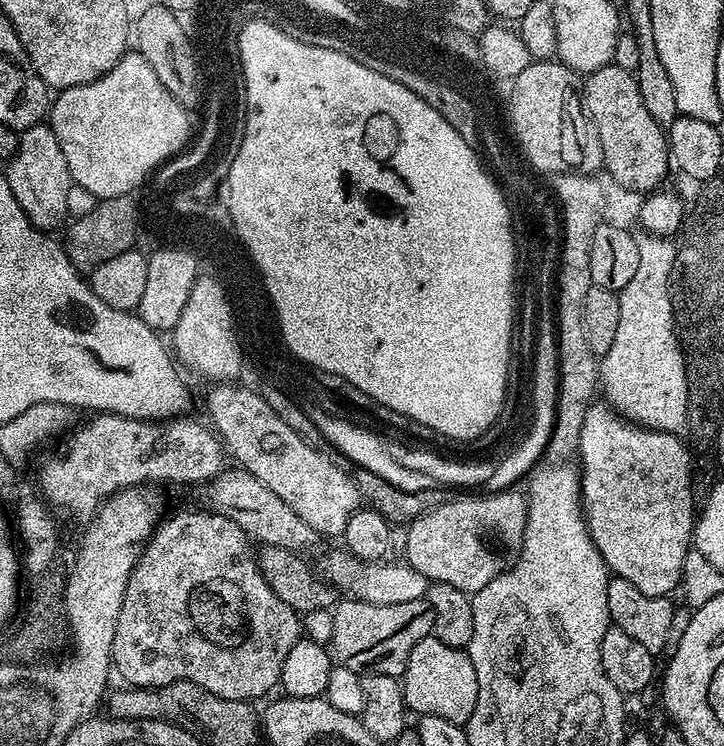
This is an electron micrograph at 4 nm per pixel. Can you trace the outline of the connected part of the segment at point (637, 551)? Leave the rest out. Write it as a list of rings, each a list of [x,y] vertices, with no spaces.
[[[593,403],[590,410],[586,410],[586,422],[582,422],[582,438],[580,439],[580,450],[578,453],[578,471],[580,474],[580,499],[584,509],[584,519],[588,522],[588,533],[598,550],[602,554],[604,565],[612,576],[626,578],[626,582],[634,582],[642,594],[651,596],[668,596],[678,588],[683,574],[683,559],[690,549],[694,540],[694,511],[692,508],[692,467],[693,453],[689,445],[683,439],[669,432],[659,432],[656,428],[642,428],[635,422],[629,422],[623,416],[617,414],[607,403]]]

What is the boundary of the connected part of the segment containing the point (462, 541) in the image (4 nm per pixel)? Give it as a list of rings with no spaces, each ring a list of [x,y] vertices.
[[[505,490],[483,494],[484,496],[464,496],[461,500],[450,498],[444,505],[430,509],[407,525],[408,537],[404,540],[406,563],[434,584],[454,586],[469,594],[482,590],[486,582],[494,582],[502,573],[507,572],[520,554],[526,530],[528,501],[523,491]]]

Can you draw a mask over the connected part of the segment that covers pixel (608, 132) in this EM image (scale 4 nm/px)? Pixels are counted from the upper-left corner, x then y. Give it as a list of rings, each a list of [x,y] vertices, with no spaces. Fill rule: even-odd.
[[[608,63],[601,69],[587,73],[582,84],[584,94],[584,107],[588,110],[588,115],[592,117],[592,124],[596,127],[596,137],[600,140],[604,164],[613,181],[624,188],[648,194],[659,189],[665,182],[664,175],[670,172],[670,153],[668,151],[668,138],[665,129],[660,128],[658,121],[652,117],[652,112],[648,109],[648,104],[644,101],[644,96],[640,93],[640,84],[633,73],[622,70],[622,66]]]

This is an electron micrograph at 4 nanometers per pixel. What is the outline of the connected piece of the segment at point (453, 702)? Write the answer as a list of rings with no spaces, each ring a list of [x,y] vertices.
[[[434,635],[422,638],[422,642],[410,650],[402,685],[407,711],[420,712],[422,716],[446,718],[446,722],[461,726],[467,725],[478,702],[478,674],[474,674],[474,666],[467,651],[446,646],[446,642]]]

